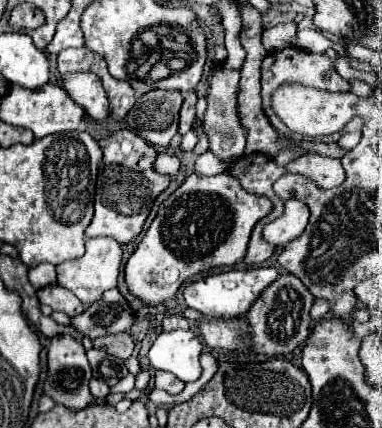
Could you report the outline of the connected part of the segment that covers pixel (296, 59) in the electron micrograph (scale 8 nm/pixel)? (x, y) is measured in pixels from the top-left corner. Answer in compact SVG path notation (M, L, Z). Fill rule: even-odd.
M287 48L287 50L281 50L281 60L263 60L263 66L261 66L261 98L263 98L263 110L265 114L269 116L271 124L285 136L291 136L291 132L285 128L285 124L281 124L281 120L277 120L277 114L273 114L273 108L271 108L271 94L273 90L277 90L279 86L283 84L305 84L305 86L311 86L311 88L321 88L323 92L351 92L351 84L341 78L331 60L325 56L325 54L313 54L313 52L305 52L305 50L297 50L297 48ZM285 52L287 52L287 60L285 58Z

